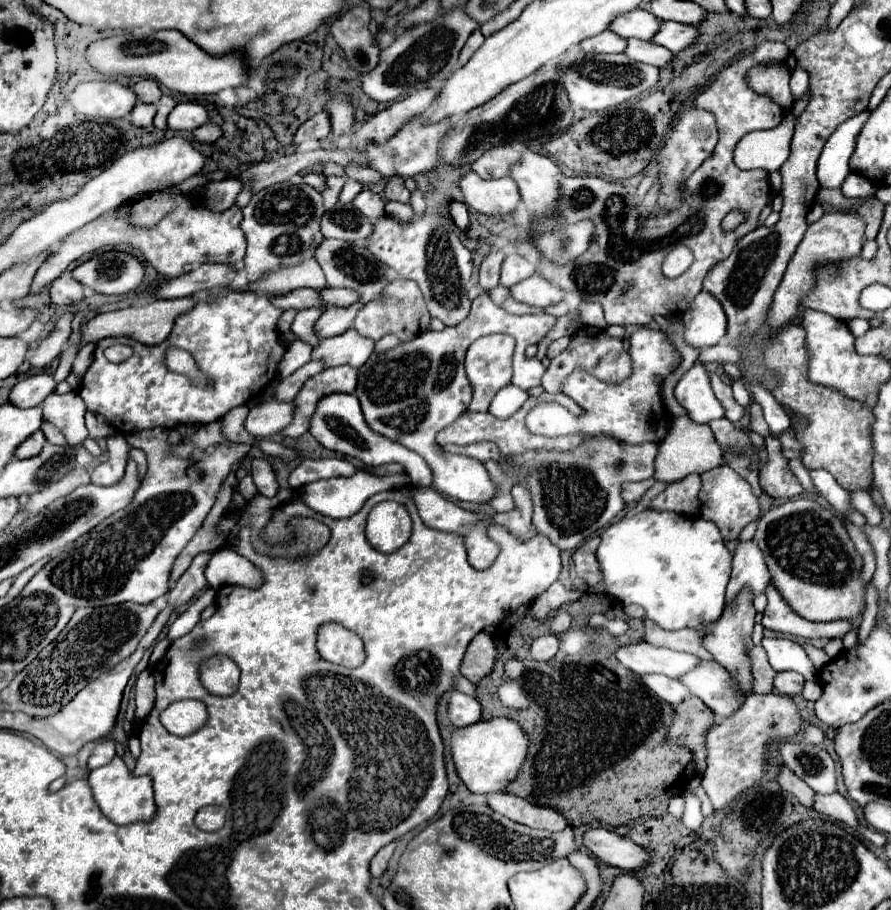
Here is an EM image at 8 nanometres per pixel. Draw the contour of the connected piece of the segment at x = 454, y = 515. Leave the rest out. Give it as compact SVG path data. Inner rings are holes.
M420 487L414 493L414 503L418 507L420 519L432 527L432 529L442 529L442 531L450 531L450 533L462 533L466 539L466 549L468 549L468 561L472 567L476 569L486 569L490 561L496 559L498 555L498 545L490 543L490 539L486 539L486 525L490 521L488 515L482 513L472 513L472 511L464 511L462 507L458 507L456 503L452 503L450 499L446 499L444 495L440 495L438 491L434 491L432 487Z

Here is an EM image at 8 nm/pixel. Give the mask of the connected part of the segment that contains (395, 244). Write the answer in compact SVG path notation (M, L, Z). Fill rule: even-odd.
M428 207L424 217L408 225L400 225L390 217L382 217L374 223L374 235L366 247L376 259L398 271L402 277L418 283L432 317L440 319L444 325L458 325L462 319L466 319L470 311L466 289L472 275L472 253L454 233L454 223L448 213Z

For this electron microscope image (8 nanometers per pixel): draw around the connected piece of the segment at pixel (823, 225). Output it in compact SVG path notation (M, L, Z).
M830 211L824 213L816 223L808 225L806 235L802 239L802 243L798 245L786 275L774 295L772 301L772 309L766 321L766 331L776 331L778 327L784 327L786 323L790 323L798 309L800 309L800 297L804 297L810 289L812 289L812 269L818 263L826 263L826 261L838 261L838 259L852 259L856 255L860 255L860 247L864 241L864 219L858 213L840 213L840 211Z

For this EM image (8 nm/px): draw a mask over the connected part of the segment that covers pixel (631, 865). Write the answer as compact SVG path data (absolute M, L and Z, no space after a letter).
M604 827L588 829L582 837L582 843L590 855L604 861L606 865L634 871L644 867L650 861L650 853L632 843L626 837L616 835L614 831L608 831Z

